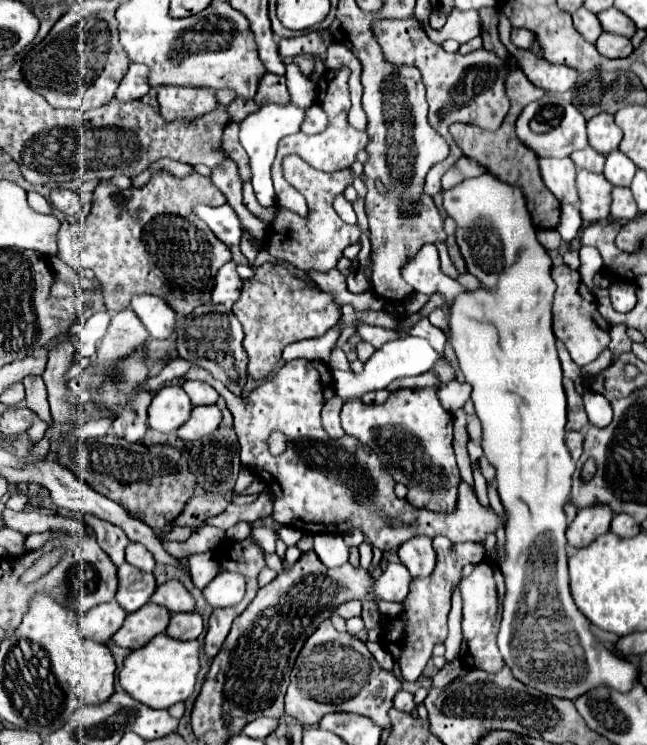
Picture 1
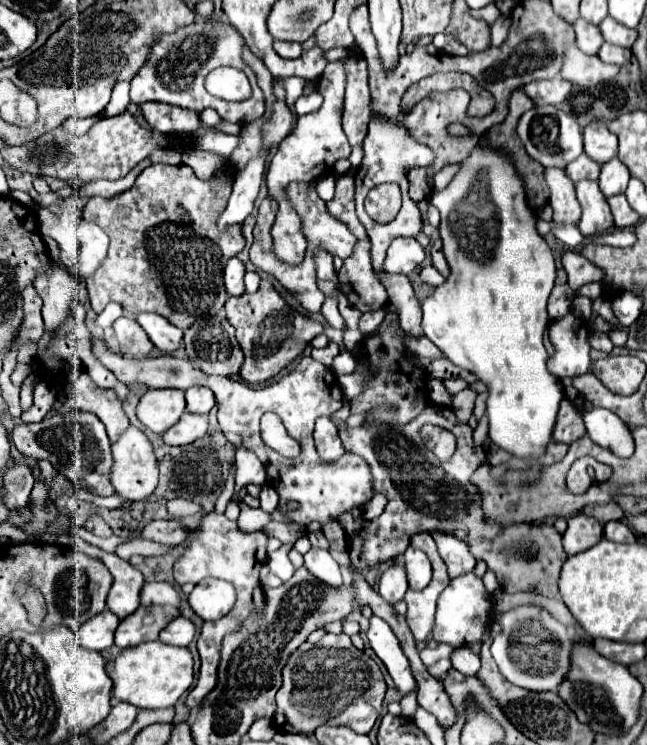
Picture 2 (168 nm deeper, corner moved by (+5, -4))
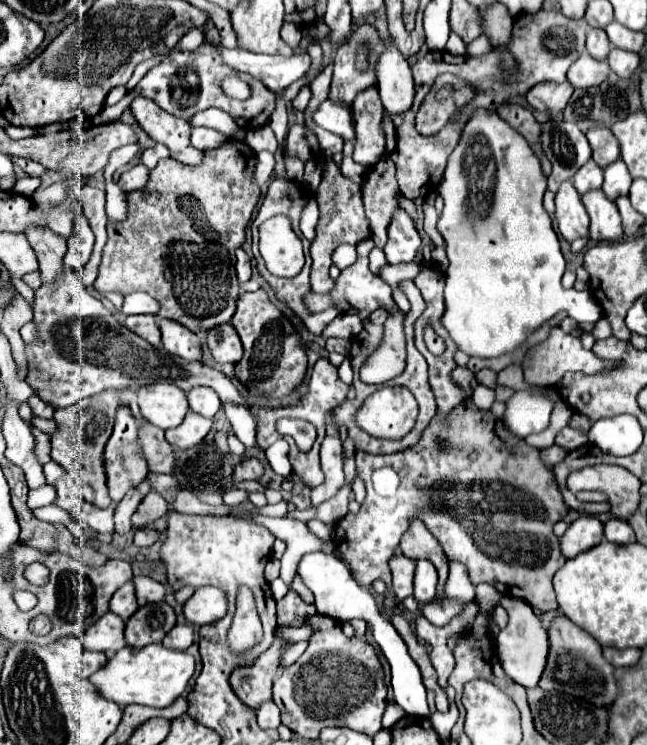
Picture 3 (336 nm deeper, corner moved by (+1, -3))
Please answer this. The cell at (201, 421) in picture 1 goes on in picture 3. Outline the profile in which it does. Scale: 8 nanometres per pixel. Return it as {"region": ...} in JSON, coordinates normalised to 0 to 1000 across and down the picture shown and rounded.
{"region":[[[292,552],[277,573],[255,579],[255,587],[274,603],[295,603],[323,581],[323,576],[326,576],[326,562],[317,562]]]}

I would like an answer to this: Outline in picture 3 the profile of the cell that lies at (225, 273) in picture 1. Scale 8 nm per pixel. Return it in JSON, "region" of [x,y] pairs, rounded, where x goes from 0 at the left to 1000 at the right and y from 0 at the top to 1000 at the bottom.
{"region":[[[366,334],[363,342],[366,342],[366,356],[363,356],[363,361],[366,361],[369,380],[379,380],[379,377],[388,374],[388,350],[385,350],[385,345],[382,345],[382,340],[379,340],[376,334]]]}

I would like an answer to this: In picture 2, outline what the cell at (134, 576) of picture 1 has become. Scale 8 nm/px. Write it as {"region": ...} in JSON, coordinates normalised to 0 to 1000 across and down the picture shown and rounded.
{"region":[[[66,717],[63,728],[76,728],[76,730],[88,728],[88,730],[97,730],[97,733],[113,733],[122,741],[131,741],[138,746],[153,749],[178,776],[178,781],[168,792],[168,800],[165,800],[165,816],[184,830],[193,830],[193,827],[199,827],[212,819],[215,795],[218,795],[218,787],[221,787],[224,779],[221,779],[221,770],[212,762],[206,762],[199,754],[193,754],[184,746],[178,746],[172,741],[162,741],[150,733],[141,733],[141,730],[128,728],[125,722],[113,725],[110,719]]]}

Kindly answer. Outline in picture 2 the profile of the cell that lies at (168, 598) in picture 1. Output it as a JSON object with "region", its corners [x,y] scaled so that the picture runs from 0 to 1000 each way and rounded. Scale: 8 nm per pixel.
{"region":[[[224,781],[218,795],[218,811],[221,813],[236,813],[236,811],[277,813],[277,795],[261,781]]]}

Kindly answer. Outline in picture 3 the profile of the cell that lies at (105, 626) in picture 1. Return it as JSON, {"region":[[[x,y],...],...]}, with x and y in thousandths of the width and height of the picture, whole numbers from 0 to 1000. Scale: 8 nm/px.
{"region":[[[168,820],[131,847],[128,866],[134,874],[156,874],[165,882],[175,882],[187,868],[193,868],[190,844],[193,834]]]}

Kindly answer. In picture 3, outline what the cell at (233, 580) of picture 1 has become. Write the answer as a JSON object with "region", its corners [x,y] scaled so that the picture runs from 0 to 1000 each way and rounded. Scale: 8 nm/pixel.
{"region":[[[308,788],[283,812],[286,831],[298,839],[323,839],[351,826],[351,799],[338,788]]]}

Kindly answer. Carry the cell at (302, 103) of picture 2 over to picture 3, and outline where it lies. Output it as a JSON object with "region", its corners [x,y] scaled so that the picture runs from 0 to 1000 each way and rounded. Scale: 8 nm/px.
{"region":[[[499,136],[499,138],[481,152],[481,160],[484,160],[487,168],[493,168],[493,170],[518,179],[518,181],[530,181],[530,184],[539,187],[539,189],[549,187],[546,160],[543,160],[543,146],[539,146],[539,141]]]}

